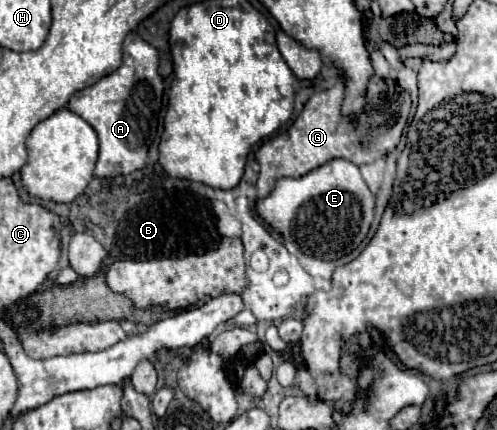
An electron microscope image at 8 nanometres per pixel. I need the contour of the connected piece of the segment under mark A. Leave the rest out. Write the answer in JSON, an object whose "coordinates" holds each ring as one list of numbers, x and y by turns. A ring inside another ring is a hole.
{"coordinates":[[130,32,126,36,122,50,124,50,122,66,116,72,104,76,94,86,80,90,68,102,68,110,78,114,80,118,84,118,98,134,100,152,98,152,96,168,94,168,96,178,126,176,136,170,142,170,146,166,150,144,156,136,156,126,158,126,158,116,160,116,160,106,162,106,162,92,164,92,164,82,158,74,158,52,148,42,144,42,136,32]]}

